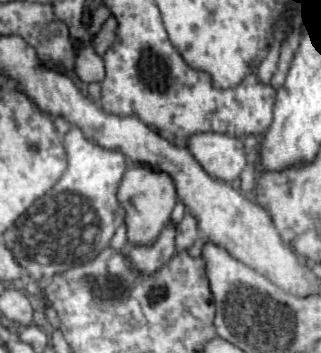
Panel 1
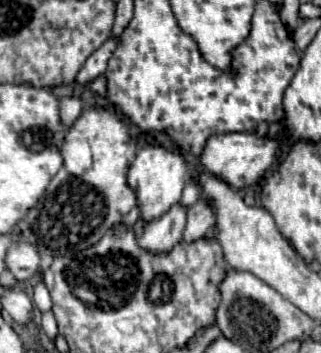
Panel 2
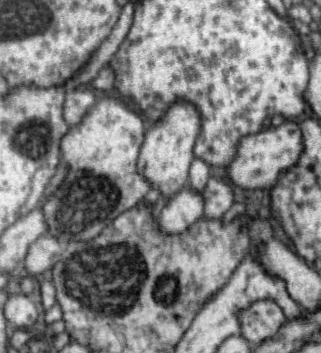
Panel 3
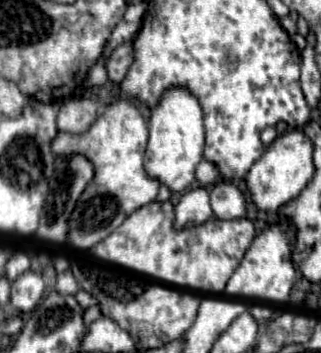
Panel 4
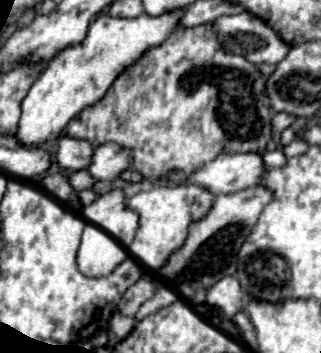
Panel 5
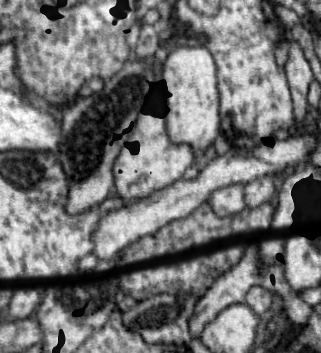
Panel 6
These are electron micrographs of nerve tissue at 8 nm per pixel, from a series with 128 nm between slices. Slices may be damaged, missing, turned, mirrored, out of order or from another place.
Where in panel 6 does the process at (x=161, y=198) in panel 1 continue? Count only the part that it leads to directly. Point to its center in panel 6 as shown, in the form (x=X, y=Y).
(x=189, y=75)

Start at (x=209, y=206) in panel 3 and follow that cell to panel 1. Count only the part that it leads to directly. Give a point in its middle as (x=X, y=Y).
(x=187, y=233)

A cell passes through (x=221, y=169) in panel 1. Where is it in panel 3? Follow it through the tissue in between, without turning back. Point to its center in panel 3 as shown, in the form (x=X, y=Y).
(x=260, y=158)

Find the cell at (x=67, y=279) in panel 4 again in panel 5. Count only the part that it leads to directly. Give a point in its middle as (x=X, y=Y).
(x=280, y=121)

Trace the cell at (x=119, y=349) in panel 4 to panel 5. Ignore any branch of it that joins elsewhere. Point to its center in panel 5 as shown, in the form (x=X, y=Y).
(x=252, y=36)

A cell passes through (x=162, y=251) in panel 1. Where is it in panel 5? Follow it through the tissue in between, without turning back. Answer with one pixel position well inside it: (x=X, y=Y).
(x=110, y=160)

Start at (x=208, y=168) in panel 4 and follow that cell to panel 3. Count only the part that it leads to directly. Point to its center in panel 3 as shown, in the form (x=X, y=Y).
(x=199, y=170)

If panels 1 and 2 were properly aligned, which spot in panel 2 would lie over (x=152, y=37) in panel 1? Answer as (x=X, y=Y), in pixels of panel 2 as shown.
(x=157, y=37)

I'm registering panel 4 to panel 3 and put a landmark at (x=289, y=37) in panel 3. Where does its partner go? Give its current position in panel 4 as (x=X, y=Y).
(x=287, y=48)

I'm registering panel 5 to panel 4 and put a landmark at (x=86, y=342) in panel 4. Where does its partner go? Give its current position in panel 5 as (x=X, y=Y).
(x=302, y=50)

